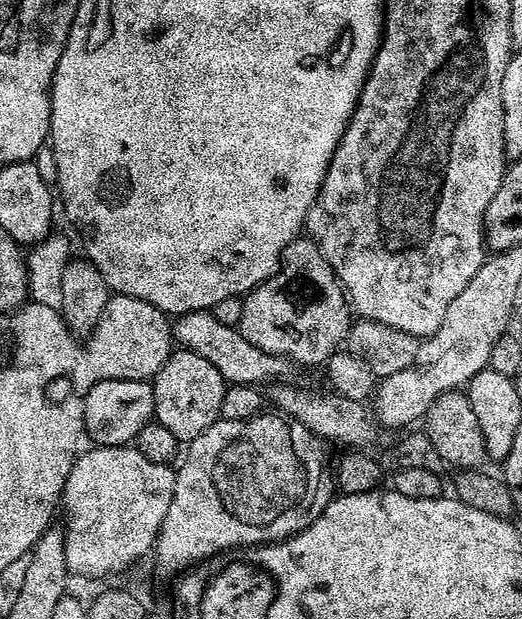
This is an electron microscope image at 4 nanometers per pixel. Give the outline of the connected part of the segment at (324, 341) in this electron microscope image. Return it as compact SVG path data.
M297 237L283 251L279 267L263 283L257 284L247 292L243 299L239 332L245 341L257 345L257 349L265 349L270 355L283 355L292 364L319 363L326 364L327 359L340 350L339 343L348 338L353 326L353 308L347 298L347 292L339 284L329 261L321 253L319 246L309 237Z

